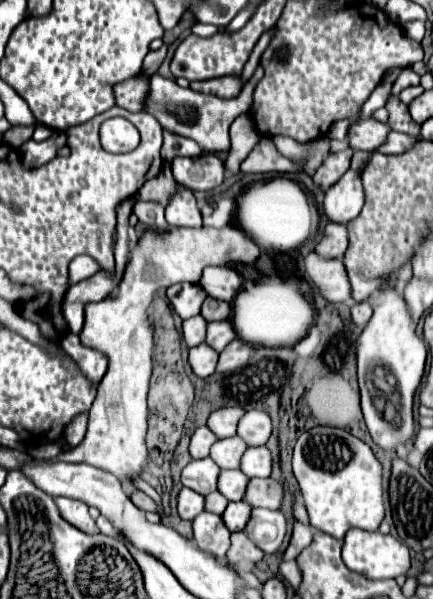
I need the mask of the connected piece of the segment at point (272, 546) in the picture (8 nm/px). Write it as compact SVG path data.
M253 508L251 520L247 522L245 530L247 538L265 554L273 554L279 550L285 532L287 532L287 520L277 510L267 508Z

